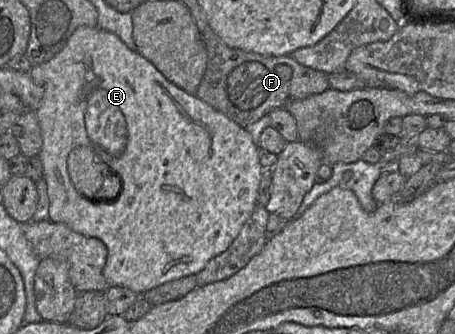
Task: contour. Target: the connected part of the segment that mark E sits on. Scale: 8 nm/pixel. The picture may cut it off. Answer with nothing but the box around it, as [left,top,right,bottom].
[29,27,263,294]

